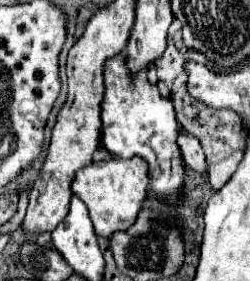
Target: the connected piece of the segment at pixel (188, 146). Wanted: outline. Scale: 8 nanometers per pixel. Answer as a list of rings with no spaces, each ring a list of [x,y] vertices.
[[[180,132],[180,136],[178,136],[178,146],[180,146],[180,150],[182,150],[184,164],[186,164],[190,170],[194,170],[194,172],[198,172],[198,174],[204,176],[204,174],[208,172],[208,164],[206,164],[206,158],[204,158],[204,154],[202,154],[200,142],[198,142],[194,136],[190,136],[190,134],[186,134],[186,132]]]

